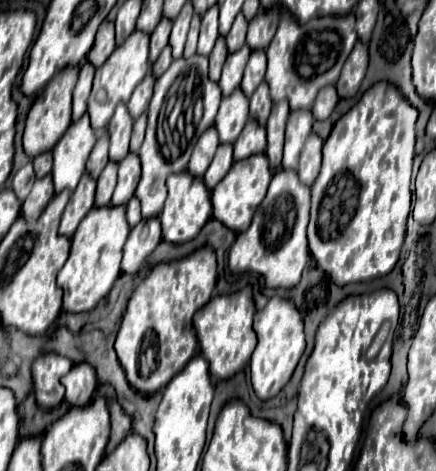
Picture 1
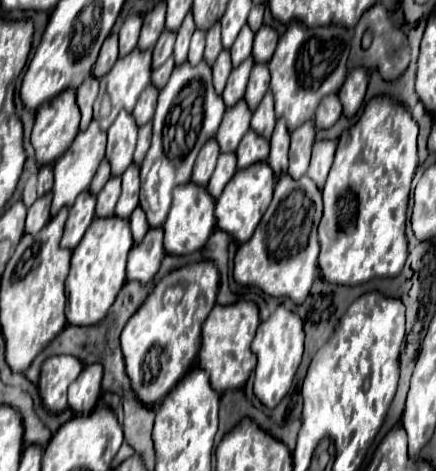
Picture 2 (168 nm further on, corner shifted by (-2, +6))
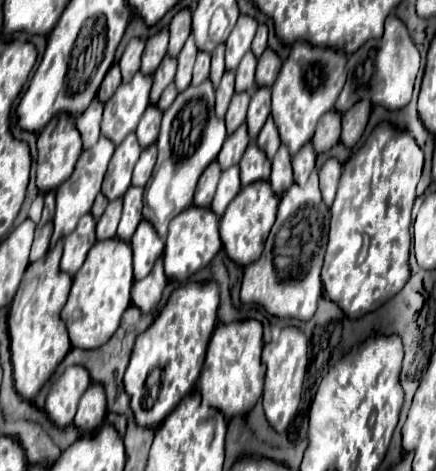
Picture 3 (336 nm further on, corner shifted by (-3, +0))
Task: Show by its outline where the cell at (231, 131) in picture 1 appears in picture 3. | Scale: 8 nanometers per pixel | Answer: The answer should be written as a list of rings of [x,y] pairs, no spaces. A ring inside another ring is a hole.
[[[241,124],[233,134],[227,136],[219,156],[217,156],[217,162],[221,164],[221,170],[233,166],[233,164],[239,164],[245,148],[249,144],[249,134],[247,134],[247,124]]]

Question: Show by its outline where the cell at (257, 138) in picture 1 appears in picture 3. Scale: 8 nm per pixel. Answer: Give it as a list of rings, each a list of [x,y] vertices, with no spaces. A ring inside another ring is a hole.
[[[251,142],[239,162],[241,166],[241,184],[247,186],[251,182],[257,180],[269,180],[269,172],[271,172],[271,162],[265,156],[265,152],[261,148],[257,148],[255,142]]]

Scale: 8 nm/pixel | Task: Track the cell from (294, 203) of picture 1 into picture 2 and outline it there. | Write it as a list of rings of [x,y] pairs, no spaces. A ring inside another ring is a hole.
[[[284,174],[280,176],[276,190],[274,190],[274,200],[270,204],[270,208],[266,210],[264,218],[260,220],[254,236],[242,244],[236,252],[234,258],[234,280],[240,286],[256,286],[262,292],[266,292],[268,296],[274,298],[290,298],[294,304],[302,304],[306,300],[306,296],[310,294],[310,288],[318,276],[318,222],[322,218],[322,192],[316,188],[316,184],[308,178],[302,176],[300,180],[294,180],[292,176]]]

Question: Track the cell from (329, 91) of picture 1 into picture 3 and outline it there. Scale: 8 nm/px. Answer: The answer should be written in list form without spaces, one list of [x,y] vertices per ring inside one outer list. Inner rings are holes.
[[[337,110],[325,112],[325,116],[321,116],[315,136],[311,140],[315,146],[315,152],[327,152],[331,146],[335,146],[339,142],[339,134],[341,134],[341,112],[337,112]]]

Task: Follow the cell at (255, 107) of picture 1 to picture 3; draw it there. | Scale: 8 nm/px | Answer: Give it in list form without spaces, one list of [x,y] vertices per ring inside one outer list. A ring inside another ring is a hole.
[[[269,116],[267,122],[265,122],[265,126],[261,128],[261,132],[259,132],[259,136],[257,136],[257,146],[259,146],[261,150],[265,150],[265,154],[267,154],[269,160],[271,160],[271,158],[275,156],[279,144],[281,144],[281,140],[279,140],[277,126],[275,126],[275,122],[273,122],[273,116]]]

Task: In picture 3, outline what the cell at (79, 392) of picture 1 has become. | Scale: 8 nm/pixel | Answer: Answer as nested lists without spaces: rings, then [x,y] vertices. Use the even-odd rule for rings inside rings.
[[[93,382],[79,400],[79,408],[77,408],[77,414],[75,414],[75,426],[79,430],[83,430],[83,434],[95,432],[101,426],[105,412],[107,412],[105,392],[103,392],[101,384]]]

